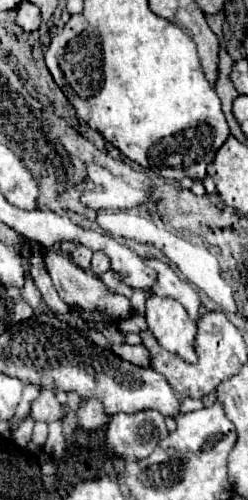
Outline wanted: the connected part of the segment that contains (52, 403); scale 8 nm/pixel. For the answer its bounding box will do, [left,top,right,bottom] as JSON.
[31,388,67,422]

